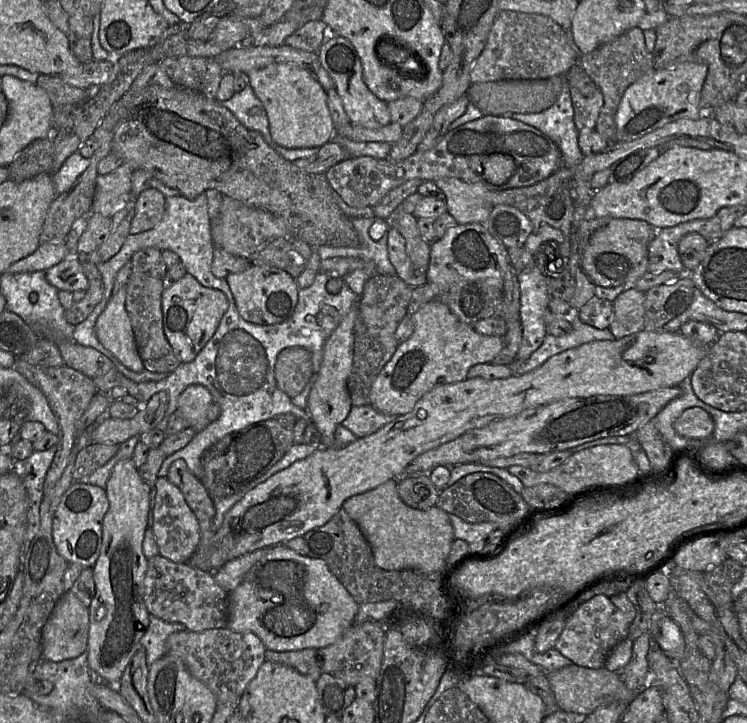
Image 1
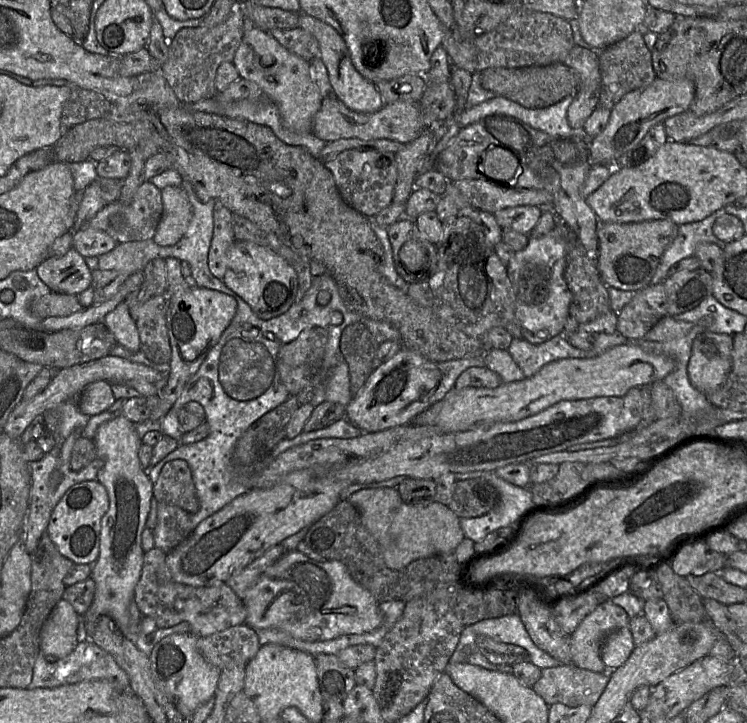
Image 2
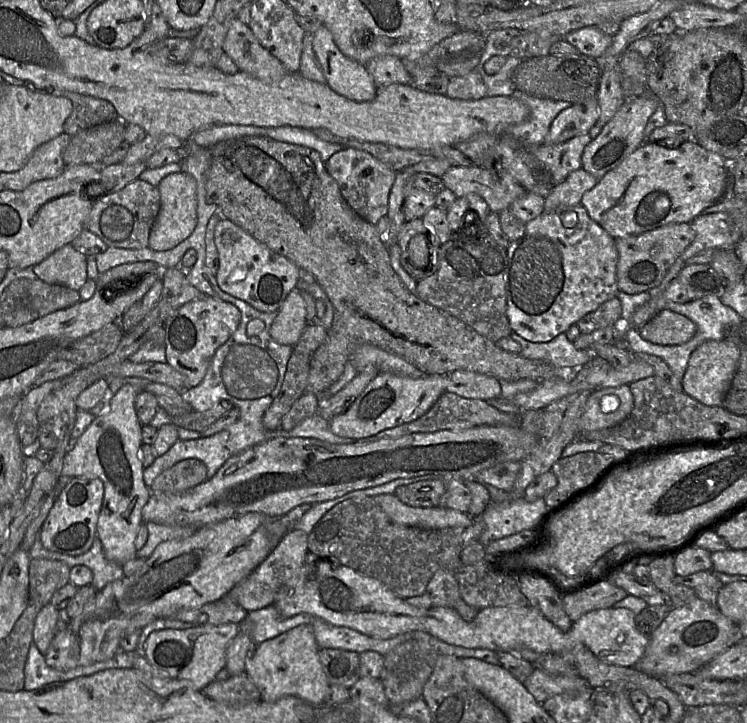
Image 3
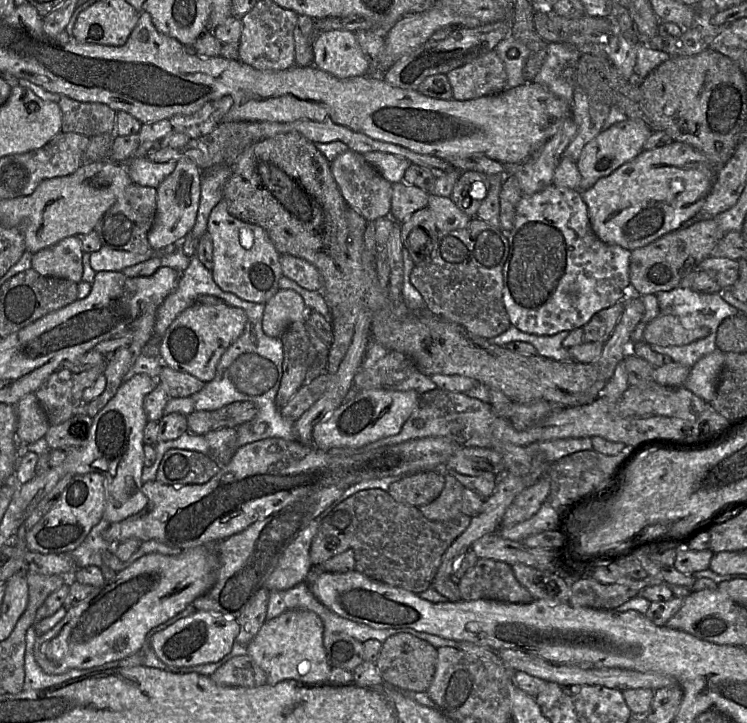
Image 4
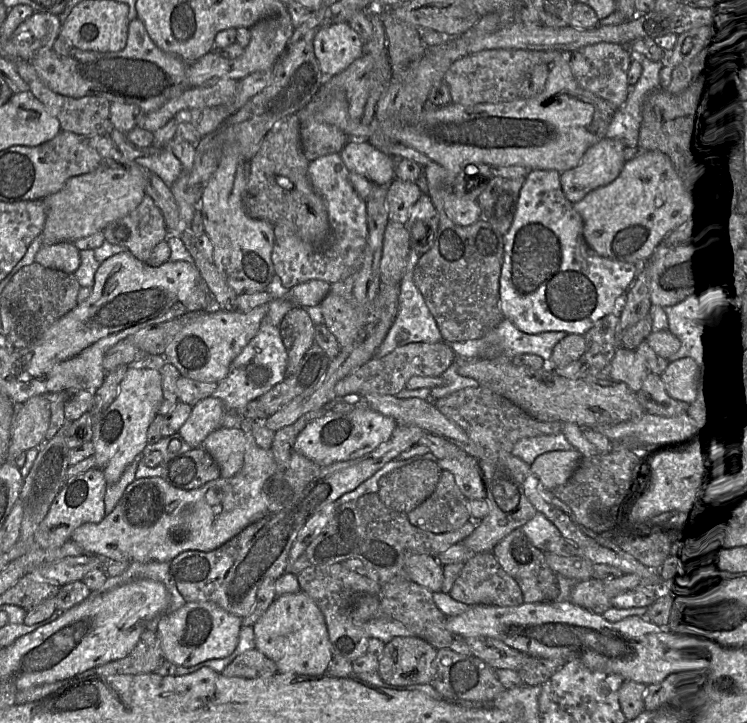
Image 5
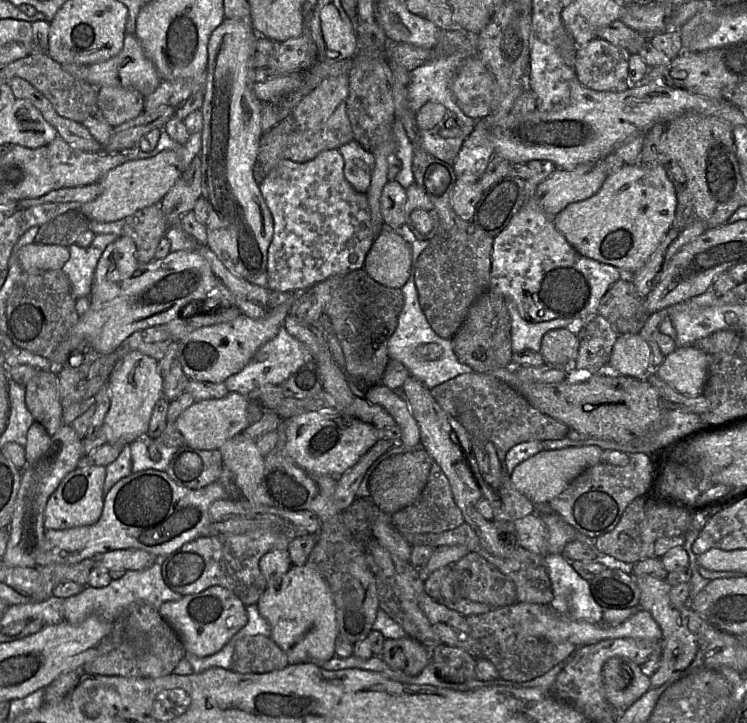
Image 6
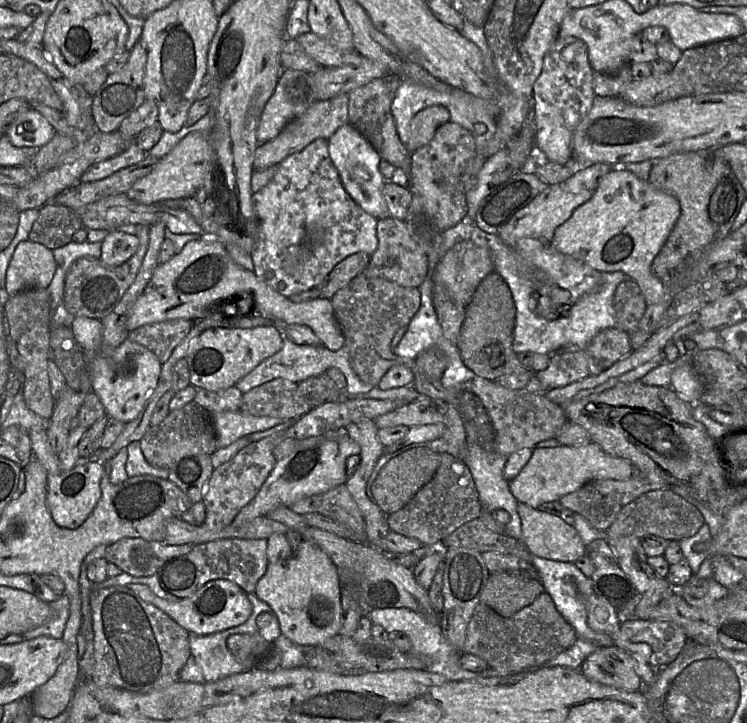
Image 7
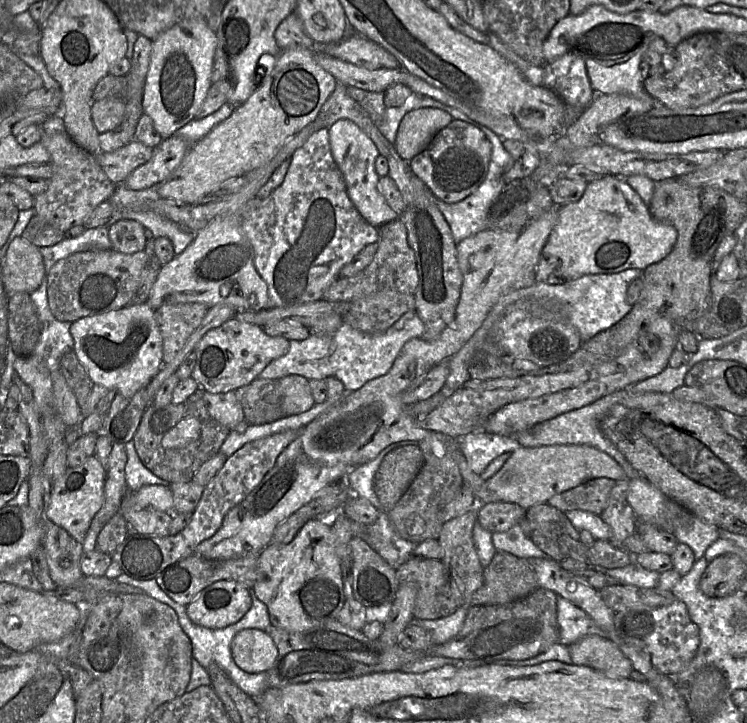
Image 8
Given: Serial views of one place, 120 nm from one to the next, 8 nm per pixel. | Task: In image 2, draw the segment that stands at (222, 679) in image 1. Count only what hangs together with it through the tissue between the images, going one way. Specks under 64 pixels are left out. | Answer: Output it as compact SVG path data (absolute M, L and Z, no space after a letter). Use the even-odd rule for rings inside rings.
M237 625L206 637L197 637L201 655L221 672L227 668L246 667L261 645L255 629Z

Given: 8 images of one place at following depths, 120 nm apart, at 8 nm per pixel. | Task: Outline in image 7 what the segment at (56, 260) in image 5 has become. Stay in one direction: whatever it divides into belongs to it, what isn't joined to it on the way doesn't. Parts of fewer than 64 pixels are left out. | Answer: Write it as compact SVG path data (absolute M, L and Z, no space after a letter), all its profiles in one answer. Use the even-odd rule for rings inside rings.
M29 239L20 241L6 270L5 291L8 297L29 288L47 288L56 267L51 249Z

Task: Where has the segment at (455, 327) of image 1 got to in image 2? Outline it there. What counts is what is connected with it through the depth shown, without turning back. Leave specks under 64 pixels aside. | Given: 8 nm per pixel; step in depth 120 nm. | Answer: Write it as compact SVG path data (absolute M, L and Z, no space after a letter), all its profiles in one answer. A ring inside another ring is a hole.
M403 347L375 369L361 392L347 406L345 419L363 433L375 433L409 424L417 415L442 400L455 387L459 376L473 366L485 366L485 353L435 362Z

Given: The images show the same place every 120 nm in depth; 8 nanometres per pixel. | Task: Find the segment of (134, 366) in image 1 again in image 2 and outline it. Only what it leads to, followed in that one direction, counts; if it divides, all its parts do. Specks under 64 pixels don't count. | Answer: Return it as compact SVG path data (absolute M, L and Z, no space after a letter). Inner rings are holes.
M125 301L109 312L104 317L103 322L114 335L118 345L125 347L131 352L140 350L139 333Z

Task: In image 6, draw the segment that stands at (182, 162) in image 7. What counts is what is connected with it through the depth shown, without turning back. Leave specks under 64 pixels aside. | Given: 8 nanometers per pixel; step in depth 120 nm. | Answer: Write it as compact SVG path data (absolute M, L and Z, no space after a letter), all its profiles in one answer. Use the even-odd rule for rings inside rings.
M164 150L148 159L130 159L111 169L99 182L102 187L101 194L93 201L82 204L80 211L90 221L114 222L125 219L138 210L159 204L168 191L174 186L183 174L182 163L178 154L173 150Z

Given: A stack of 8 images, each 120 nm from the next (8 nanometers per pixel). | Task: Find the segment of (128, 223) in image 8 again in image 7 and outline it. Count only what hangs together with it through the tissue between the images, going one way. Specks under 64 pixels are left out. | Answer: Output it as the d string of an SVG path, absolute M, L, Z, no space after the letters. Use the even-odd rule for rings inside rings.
M109 231L102 242L100 260L108 266L119 266L130 259L137 251L139 239L136 234L122 231Z

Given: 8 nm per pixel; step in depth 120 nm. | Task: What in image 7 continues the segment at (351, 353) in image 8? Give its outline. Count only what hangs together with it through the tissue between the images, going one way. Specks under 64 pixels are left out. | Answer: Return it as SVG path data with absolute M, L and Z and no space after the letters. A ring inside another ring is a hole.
M426 277L418 287L421 296L420 308L410 320L406 332L393 353L402 358L412 358L427 350L442 337L442 328L432 301L433 281ZM284 336L282 348L262 361L250 373L235 385L242 393L276 378L284 378L299 383L309 377L321 376L330 368L339 369L346 381L346 391L350 395L358 395L370 391L373 385L363 382L351 367L348 349L343 345L339 350L332 351L324 345L298 345Z

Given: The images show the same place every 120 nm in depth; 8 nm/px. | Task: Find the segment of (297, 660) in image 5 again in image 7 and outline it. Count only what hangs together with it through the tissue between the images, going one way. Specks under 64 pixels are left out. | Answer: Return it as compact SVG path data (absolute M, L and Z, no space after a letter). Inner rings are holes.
M308 540L285 562L268 563L255 595L274 612L281 634L299 645L315 645L338 634L342 601L338 568L330 556Z

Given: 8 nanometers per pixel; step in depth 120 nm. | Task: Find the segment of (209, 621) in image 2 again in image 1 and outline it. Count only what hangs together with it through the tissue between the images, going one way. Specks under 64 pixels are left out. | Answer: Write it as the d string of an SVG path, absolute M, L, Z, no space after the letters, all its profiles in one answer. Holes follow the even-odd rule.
M160 554L148 559L144 580L144 603L150 615L169 623L182 623L192 632L225 628L228 623L229 593L215 581L214 572L202 571L189 563L174 563Z

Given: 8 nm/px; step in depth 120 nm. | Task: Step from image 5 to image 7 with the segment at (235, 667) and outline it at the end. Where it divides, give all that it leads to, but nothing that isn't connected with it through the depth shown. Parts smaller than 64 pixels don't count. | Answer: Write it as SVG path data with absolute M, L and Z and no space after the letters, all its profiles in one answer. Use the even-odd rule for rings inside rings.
M257 633L233 634L228 637L226 643L228 650L244 665L245 670L257 668L259 660L273 649L273 643Z

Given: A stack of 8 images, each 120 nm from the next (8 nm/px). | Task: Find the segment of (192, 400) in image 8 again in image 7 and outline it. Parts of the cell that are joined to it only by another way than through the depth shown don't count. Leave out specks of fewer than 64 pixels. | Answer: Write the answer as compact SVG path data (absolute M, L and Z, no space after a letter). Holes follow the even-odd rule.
M194 400L180 409L170 411L160 424L151 425L139 441L147 462L169 470L189 455L197 453L212 455L218 449L218 444L211 417L212 414Z

